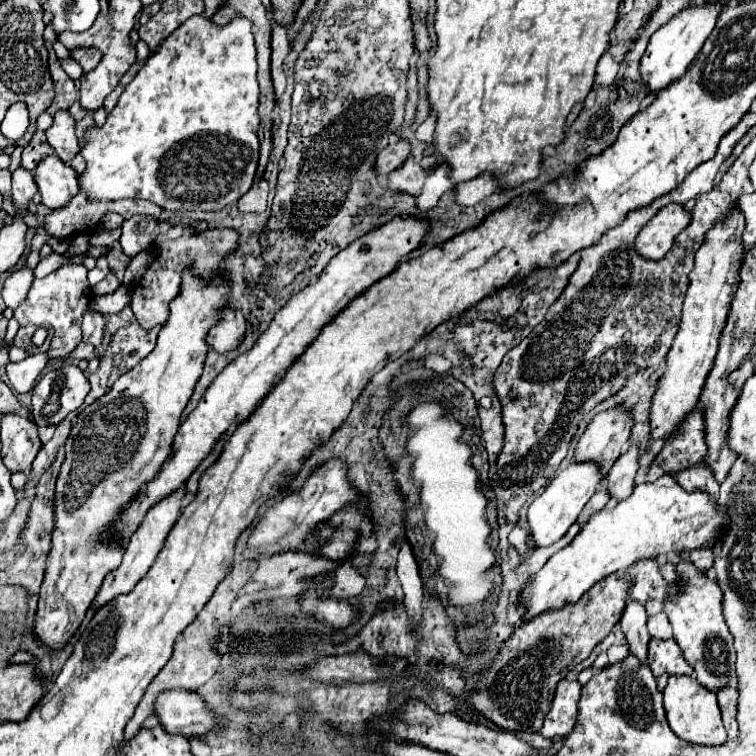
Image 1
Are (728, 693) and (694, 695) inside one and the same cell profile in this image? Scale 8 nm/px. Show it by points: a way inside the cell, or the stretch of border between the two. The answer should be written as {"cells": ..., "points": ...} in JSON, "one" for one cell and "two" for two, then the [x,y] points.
{"cells":"two","points":[[716,693],[718,697],[718,704],[722,713],[722,722],[728,733],[728,740]]}

